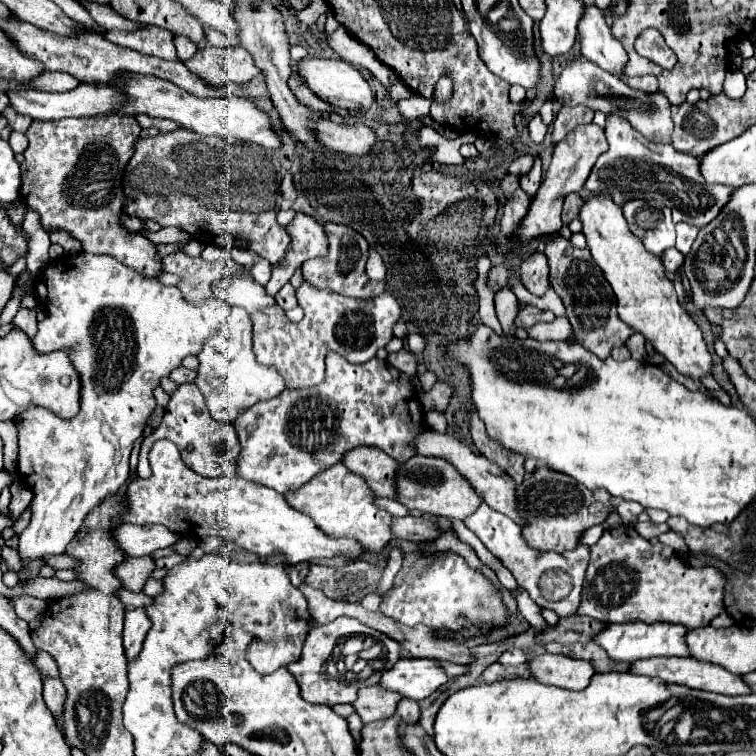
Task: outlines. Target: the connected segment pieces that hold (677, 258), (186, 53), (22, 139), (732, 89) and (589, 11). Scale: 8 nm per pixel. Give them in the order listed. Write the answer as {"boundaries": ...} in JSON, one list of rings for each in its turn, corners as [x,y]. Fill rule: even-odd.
{"boundaries":[[[[670,248],[670,250],[662,252],[662,262],[664,262],[664,266],[666,266],[668,272],[676,272],[676,270],[682,268],[684,256],[676,248]]],[[[184,36],[174,38],[174,46],[176,46],[176,54],[178,54],[178,58],[180,58],[182,62],[190,60],[190,58],[192,58],[192,56],[198,52],[196,44],[192,44],[190,40],[184,40]]],[[[12,132],[12,136],[10,136],[10,146],[12,146],[12,150],[16,152],[16,154],[20,154],[20,152],[24,152],[26,150],[26,146],[28,146],[28,140],[26,140],[26,134],[20,134],[20,132]]],[[[729,70],[724,82],[724,92],[728,98],[740,98],[746,92],[746,76],[741,70]]],[[[586,6],[584,20],[580,20],[578,32],[582,56],[588,56],[588,60],[598,64],[600,68],[608,70],[616,78],[622,78],[628,54],[606,26],[602,10],[598,10],[596,6]]]]}

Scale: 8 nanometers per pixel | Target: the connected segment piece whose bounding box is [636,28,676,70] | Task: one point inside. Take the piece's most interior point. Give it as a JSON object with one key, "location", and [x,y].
{"location":[650,44]}

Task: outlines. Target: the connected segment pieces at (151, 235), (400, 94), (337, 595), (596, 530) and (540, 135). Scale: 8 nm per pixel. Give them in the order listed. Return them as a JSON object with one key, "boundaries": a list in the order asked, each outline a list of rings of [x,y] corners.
{"boundaries":[[[[160,228],[158,232],[140,230],[138,234],[146,236],[146,238],[152,240],[154,244],[164,244],[164,242],[178,242],[178,244],[182,244],[182,242],[190,242],[190,240],[192,240],[192,236],[186,234],[186,232],[182,232],[180,228]]],[[[399,81],[397,84],[392,85],[387,90],[387,96],[393,102],[398,102],[400,100],[410,98],[415,93],[408,88],[408,86],[404,85],[403,82]]],[[[354,562],[340,568],[310,564],[306,584],[324,592],[332,600],[360,602],[366,594],[378,588],[382,572],[376,572],[368,562]]],[[[592,526],[588,530],[584,530],[584,534],[580,536],[580,544],[586,544],[586,546],[592,546],[594,542],[598,542],[598,538],[602,536],[602,526]]],[[[534,116],[534,120],[528,124],[528,130],[530,130],[530,140],[532,140],[534,144],[542,144],[548,128],[544,126],[544,122],[542,122],[540,116]]]]}

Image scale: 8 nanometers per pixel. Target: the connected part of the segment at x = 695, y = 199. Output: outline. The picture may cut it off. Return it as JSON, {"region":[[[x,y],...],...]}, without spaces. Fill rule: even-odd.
{"region":[[[618,114],[606,116],[604,132],[610,148],[596,160],[584,184],[586,192],[610,192],[620,206],[632,198],[654,198],[672,208],[674,222],[688,222],[696,228],[712,222],[730,202],[734,188],[708,184],[700,174],[700,158],[678,152],[672,144],[652,144]]]}

